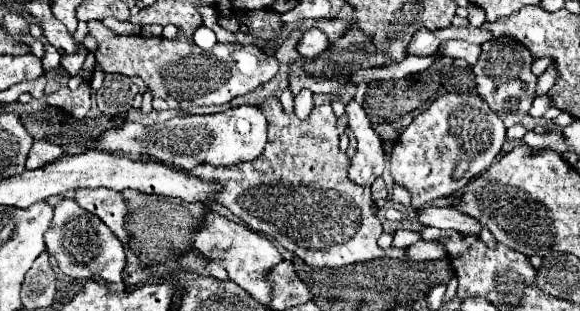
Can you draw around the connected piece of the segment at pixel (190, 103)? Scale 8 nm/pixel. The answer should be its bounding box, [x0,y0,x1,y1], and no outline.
[88,21,280,109]

